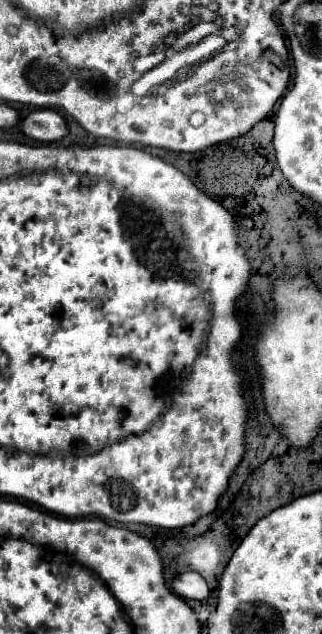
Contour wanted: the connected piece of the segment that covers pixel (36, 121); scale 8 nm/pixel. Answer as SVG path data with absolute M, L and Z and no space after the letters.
M37 109L21 121L21 129L27 137L41 143L55 143L69 135L67 121L53 109Z

